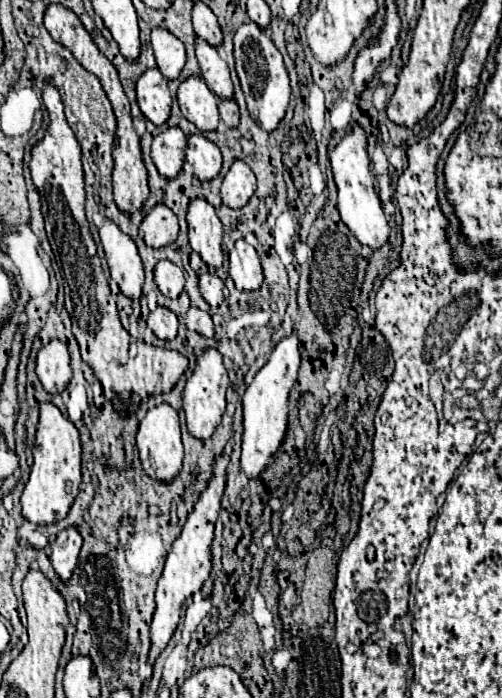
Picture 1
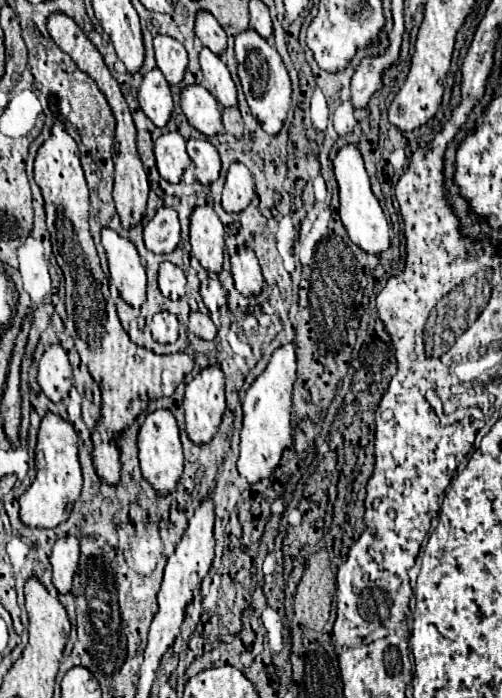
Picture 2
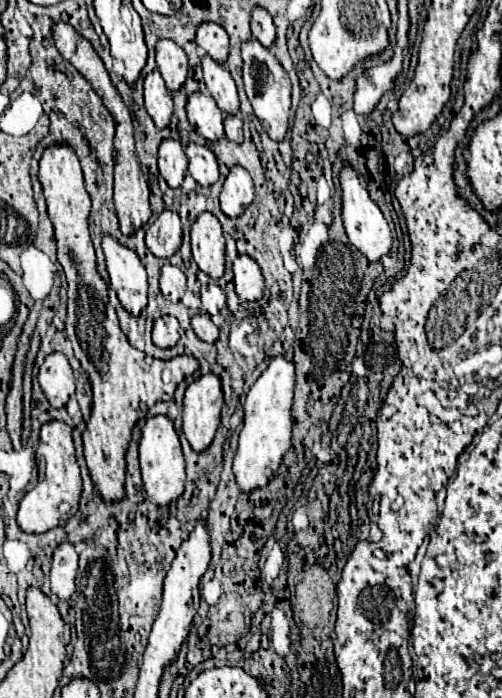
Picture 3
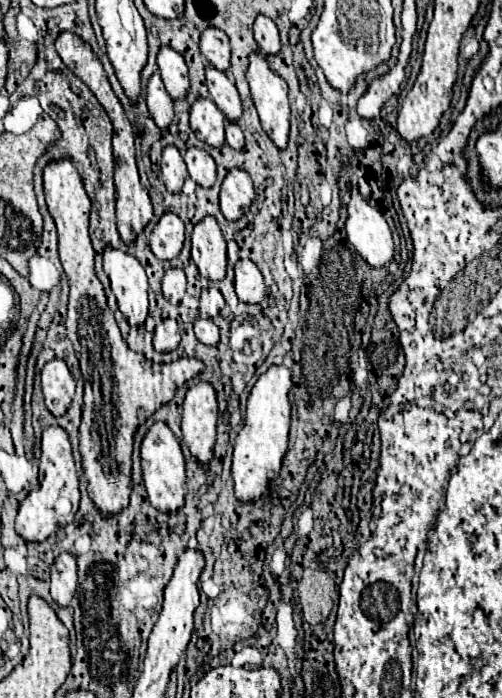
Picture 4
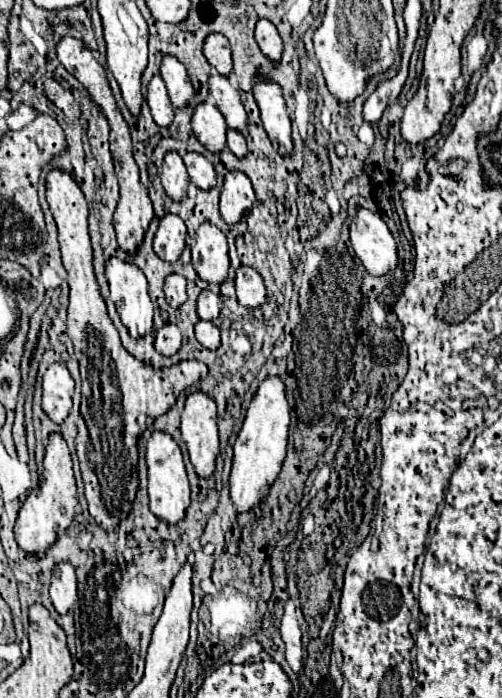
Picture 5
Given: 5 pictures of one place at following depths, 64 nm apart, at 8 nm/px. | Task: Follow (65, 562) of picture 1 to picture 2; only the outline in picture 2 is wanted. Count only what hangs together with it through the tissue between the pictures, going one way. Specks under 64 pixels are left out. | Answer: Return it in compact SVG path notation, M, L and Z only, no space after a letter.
M72 534L58 538L52 548L50 554L52 582L60 594L66 594L72 588L72 576L78 566L78 554L80 554L80 542Z

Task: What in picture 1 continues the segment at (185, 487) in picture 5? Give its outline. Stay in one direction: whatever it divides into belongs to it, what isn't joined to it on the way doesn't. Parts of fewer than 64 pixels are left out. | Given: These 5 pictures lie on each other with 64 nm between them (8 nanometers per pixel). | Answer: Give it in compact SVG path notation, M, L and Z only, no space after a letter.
M158 404L146 412L140 420L136 444L140 450L140 460L148 476L156 480L172 480L182 468L182 440L180 440L180 422L178 412L170 404Z

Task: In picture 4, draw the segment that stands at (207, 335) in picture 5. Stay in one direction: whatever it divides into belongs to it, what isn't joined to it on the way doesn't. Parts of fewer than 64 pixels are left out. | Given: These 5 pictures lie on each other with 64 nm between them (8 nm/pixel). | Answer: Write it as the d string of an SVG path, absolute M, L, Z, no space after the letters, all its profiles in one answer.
M196 318L194 320L194 332L196 332L196 338L202 344L208 344L208 346L216 346L218 344L218 326L212 320Z

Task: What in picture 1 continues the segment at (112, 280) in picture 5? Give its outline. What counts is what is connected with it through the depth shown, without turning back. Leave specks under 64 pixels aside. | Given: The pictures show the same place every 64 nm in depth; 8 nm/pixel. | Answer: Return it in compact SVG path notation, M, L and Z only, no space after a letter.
M104 218L104 224L98 228L98 232L102 248L106 252L112 280L118 282L120 290L128 298L138 300L144 284L144 268L134 240L128 234L120 232L120 228L108 218Z

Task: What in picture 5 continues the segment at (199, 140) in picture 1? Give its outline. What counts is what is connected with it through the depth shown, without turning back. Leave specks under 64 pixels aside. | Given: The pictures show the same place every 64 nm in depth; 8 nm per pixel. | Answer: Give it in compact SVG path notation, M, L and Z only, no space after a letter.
M186 152L184 156L184 164L188 168L188 174L190 174L190 180L202 188L202 190L210 190L216 186L216 172L214 172L214 164L198 154L198 152Z

